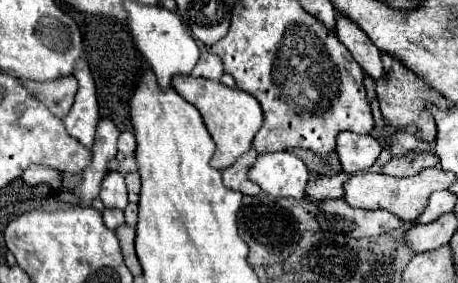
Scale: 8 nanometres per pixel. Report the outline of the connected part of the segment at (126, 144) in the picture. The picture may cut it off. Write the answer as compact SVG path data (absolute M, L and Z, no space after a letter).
M122 132L120 138L118 138L118 150L124 154L124 156L134 156L136 152L136 138L132 132Z

